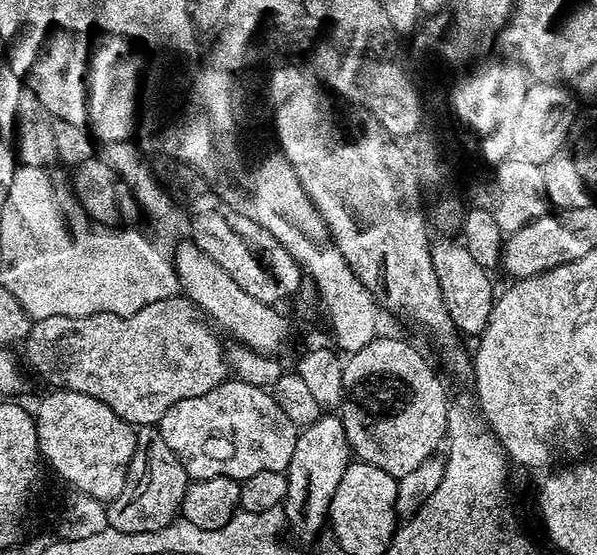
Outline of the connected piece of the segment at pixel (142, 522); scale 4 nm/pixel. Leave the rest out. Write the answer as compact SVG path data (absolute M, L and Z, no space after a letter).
M152 425L136 430L135 454L141 459L143 455L143 476L140 479L132 478L125 485L125 489L121 489L119 496L106 504L108 528L130 535L153 533L176 522L180 514L179 506L185 497L185 489L189 482L177 453L173 453L173 449L165 445L165 437L161 437L158 426Z

